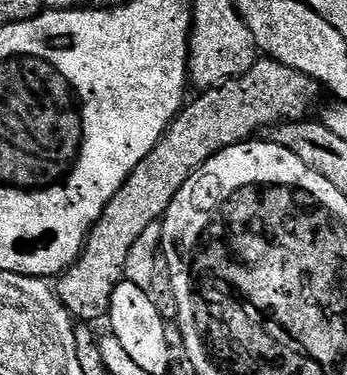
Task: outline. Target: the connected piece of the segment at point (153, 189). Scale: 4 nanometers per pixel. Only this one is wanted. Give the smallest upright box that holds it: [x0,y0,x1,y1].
[55,58,322,322]

